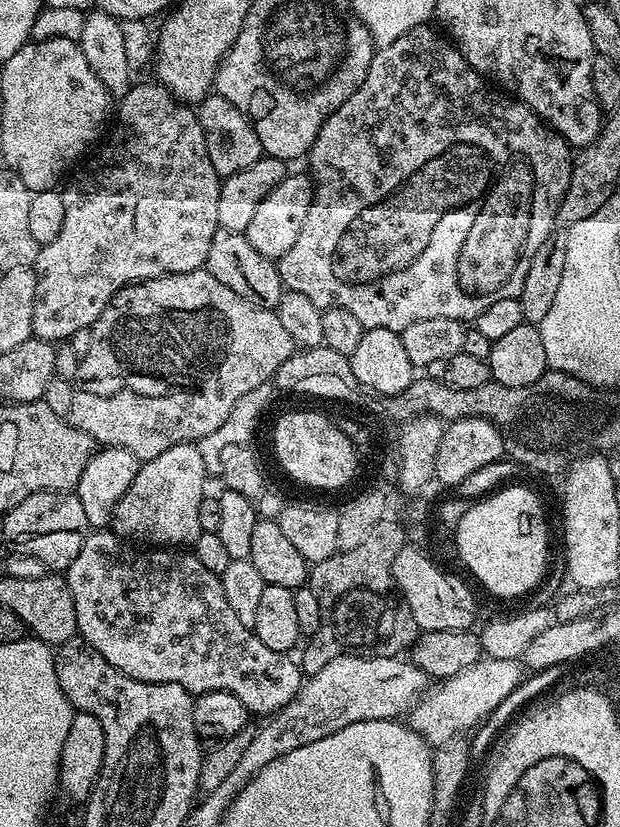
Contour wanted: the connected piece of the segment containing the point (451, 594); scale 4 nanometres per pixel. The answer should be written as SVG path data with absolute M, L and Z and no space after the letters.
M405 546L402 550L398 550L398 558L394 558L394 566L392 567L392 577L396 587L400 589L401 596L404 597L406 606L410 606L410 614L414 618L414 622L418 625L421 632L471 629L473 627L472 623L476 620L477 593L472 593L458 577L451 576L448 572L443 572L426 553L427 551L419 548Z

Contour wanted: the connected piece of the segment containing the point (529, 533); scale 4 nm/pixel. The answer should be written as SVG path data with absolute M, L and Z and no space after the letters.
M504 486L483 498L477 499L471 506L465 507L461 518L455 521L456 552L460 560L472 571L475 583L479 587L488 584L495 598L514 596L524 598L524 588L532 588L536 580L540 580L540 568L544 568L544 529L547 522L540 521L540 508L536 505L536 497L531 487L510 488Z

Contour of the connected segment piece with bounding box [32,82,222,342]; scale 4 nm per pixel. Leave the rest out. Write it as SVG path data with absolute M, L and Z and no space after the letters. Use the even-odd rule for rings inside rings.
M133 83L125 96L119 97L120 125L116 128L116 141L109 148L104 148L84 168L84 173L69 186L63 189L62 195L66 206L66 222L62 222L62 230L58 230L58 238L54 242L43 245L36 259L36 301L34 302L34 322L32 335L35 339L49 342L67 341L74 333L83 328L91 328L93 322L113 303L117 292L145 280L153 280L159 276L169 276L175 272L192 272L195 268L204 268L206 254L210 254L210 238L214 238L218 222L218 194L220 193L220 177L210 166L210 158L206 154L206 142L202 134L200 117L183 100L171 96L164 85Z

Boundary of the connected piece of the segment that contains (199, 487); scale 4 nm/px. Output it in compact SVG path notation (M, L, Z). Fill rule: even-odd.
M195 443L179 444L170 446L170 450L162 450L162 454L158 454L158 458L143 461L138 474L134 474L134 482L130 482L130 490L126 490L126 494L122 494L122 498L118 500L118 506L114 506L111 531L140 546L195 545L196 539L201 534L198 526L198 506L202 506L204 501L206 495L204 483L208 479L210 479L209 470Z

